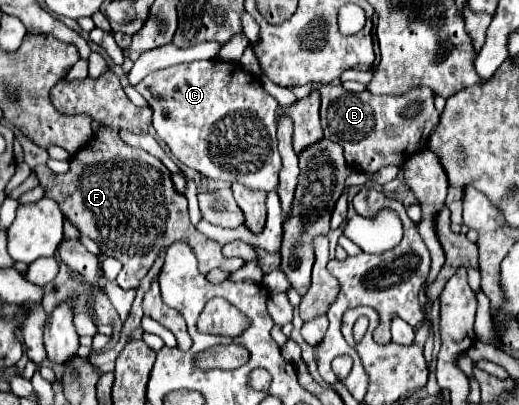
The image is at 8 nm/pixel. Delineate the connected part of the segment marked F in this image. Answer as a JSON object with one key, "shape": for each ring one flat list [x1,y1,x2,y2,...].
{"shape":[[100,131,100,135,94,135,86,147,82,147,76,155,72,155,70,169,64,175,52,173,46,165,38,165,34,171,40,179,40,185,44,187,44,197,54,199,60,205,62,213,78,227,78,231,82,231,92,241,96,241,100,247,104,247,104,249,100,249,104,255,114,257,122,263,124,269,116,277,116,281,122,289,136,289,140,279,152,267,160,249,172,245,172,241,188,241,190,243,190,247,194,249,196,257,198,257,202,273,208,273,214,267,224,269,224,271,238,271,244,265,242,259,224,257,222,245,218,241,204,237,202,233,198,233,192,227,190,217,188,217,188,203,182,195,176,193,172,179,170,179,170,171,162,165,162,161,152,157,144,149,126,145,118,137,116,131]]}

